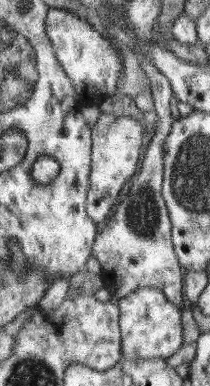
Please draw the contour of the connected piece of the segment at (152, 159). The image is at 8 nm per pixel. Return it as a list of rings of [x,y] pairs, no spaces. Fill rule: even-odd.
[[[139,57],[141,67],[151,79],[153,95],[158,114],[154,137],[147,147],[141,170],[127,187],[121,205],[97,234],[93,256],[101,262],[104,279],[113,296],[123,299],[142,288],[160,289],[171,303],[183,305],[185,268],[179,261],[172,236],[173,223],[166,199],[162,194],[165,172],[165,146],[173,129],[171,99],[174,91],[169,78],[151,62],[151,58]]]

